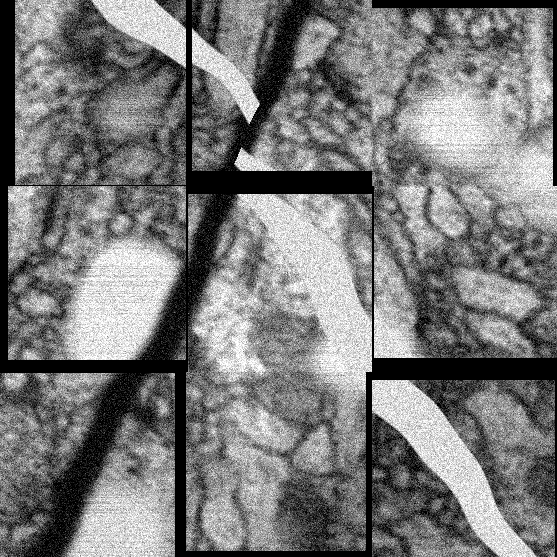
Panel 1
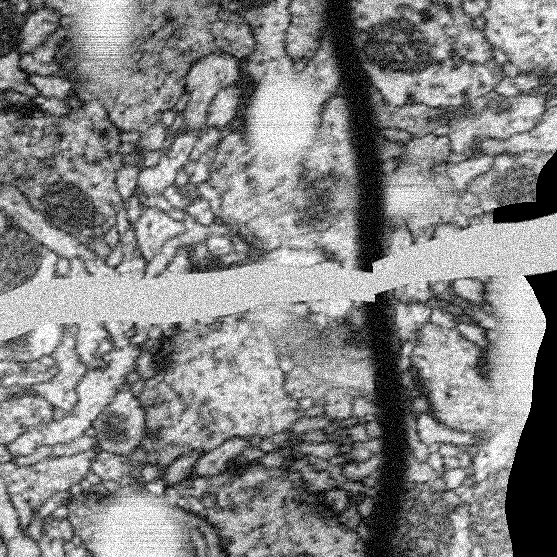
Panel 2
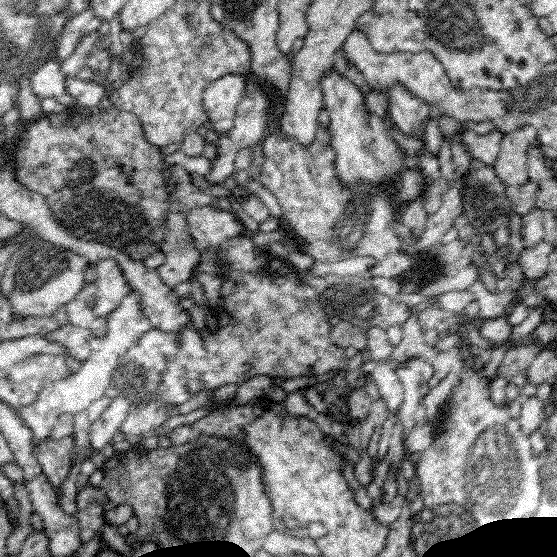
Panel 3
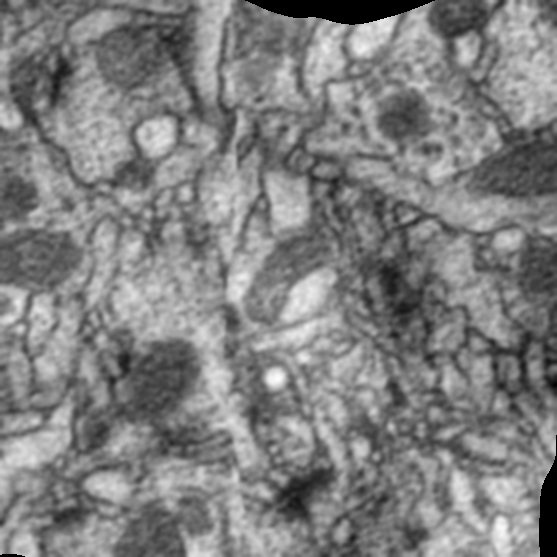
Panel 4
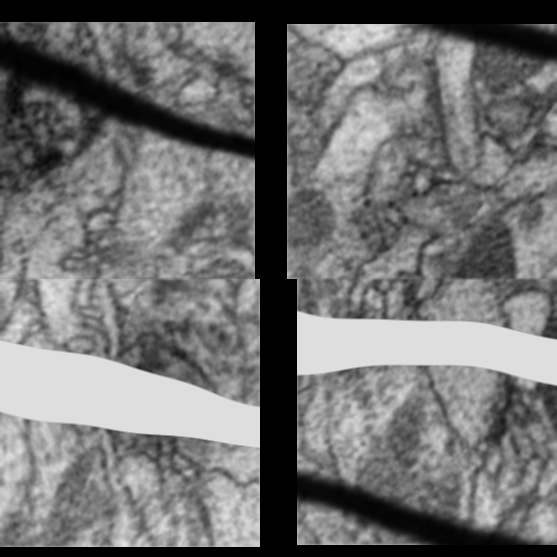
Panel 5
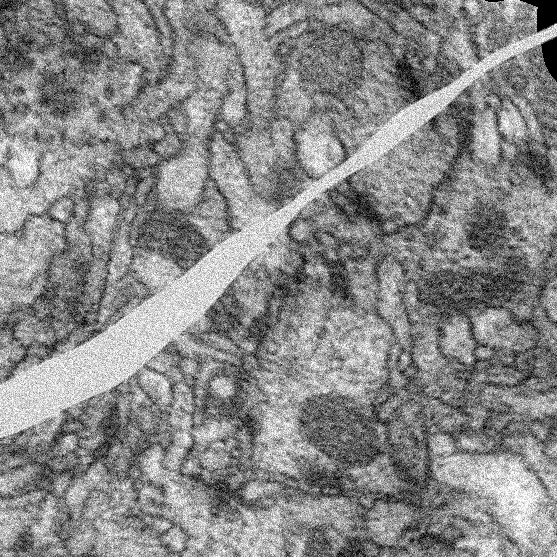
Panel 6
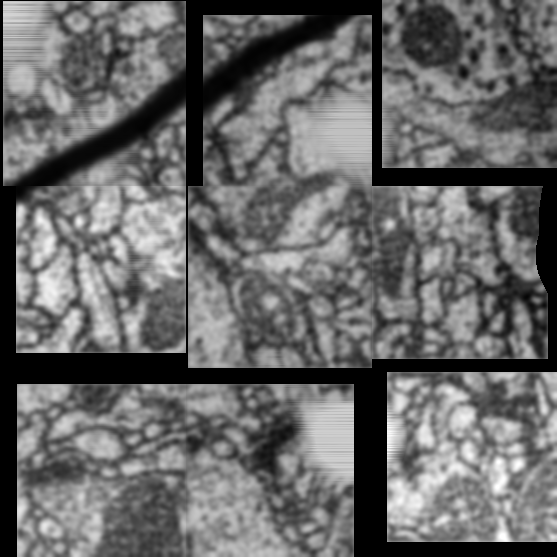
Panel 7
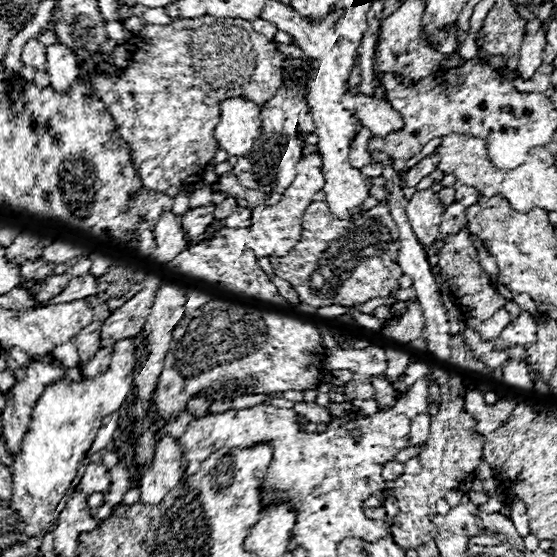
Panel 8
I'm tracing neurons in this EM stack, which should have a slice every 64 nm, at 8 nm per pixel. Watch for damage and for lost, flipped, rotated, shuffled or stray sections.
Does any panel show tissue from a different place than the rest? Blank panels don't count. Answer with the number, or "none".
none

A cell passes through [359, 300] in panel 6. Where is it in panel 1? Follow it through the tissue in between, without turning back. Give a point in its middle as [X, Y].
[334, 120]

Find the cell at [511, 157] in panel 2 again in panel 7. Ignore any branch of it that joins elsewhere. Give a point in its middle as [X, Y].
[526, 223]

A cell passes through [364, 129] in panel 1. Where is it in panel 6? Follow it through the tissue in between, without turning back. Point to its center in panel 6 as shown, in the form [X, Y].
[392, 276]

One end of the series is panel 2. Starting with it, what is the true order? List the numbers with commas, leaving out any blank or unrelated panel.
2, 3, 7, 4, 6, 8, 5, 1

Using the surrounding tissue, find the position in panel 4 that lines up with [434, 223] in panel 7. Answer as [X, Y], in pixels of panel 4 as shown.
[441, 291]

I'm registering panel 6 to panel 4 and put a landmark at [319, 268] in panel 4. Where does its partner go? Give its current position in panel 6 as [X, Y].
[149, 252]

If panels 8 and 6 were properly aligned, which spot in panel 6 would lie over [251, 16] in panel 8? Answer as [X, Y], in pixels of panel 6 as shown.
[304, 19]

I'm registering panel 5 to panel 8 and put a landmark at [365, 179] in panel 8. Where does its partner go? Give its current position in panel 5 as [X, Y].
[84, 319]

